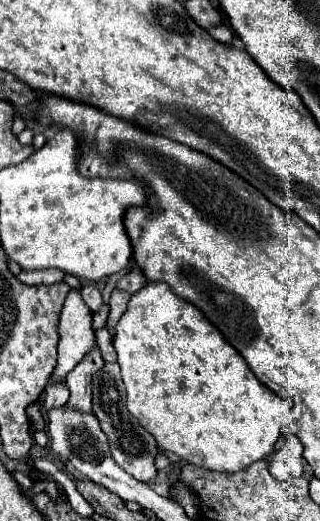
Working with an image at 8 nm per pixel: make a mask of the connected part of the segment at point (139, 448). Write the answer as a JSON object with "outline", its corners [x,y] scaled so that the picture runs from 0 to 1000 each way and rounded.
{"outline":[[[328,697],[316,704],[316,712],[303,712],[303,720],[291,720],[291,793],[303,797],[316,823],[341,839],[341,858],[347,858],[347,873],[353,873],[359,889],[372,896],[384,896],[384,904],[416,912],[428,923],[466,927],[472,919],[484,919],[491,900],[478,893],[478,881],[497,869],[497,862],[484,854],[484,843],[459,827],[447,827],[447,820],[428,812],[428,804],[409,800],[409,793],[397,789],[391,739],[378,731],[366,697]]]}

